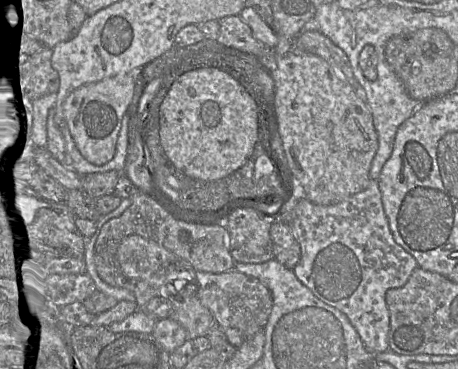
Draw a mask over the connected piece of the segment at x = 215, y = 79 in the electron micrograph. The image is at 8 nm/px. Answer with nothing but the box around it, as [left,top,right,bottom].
[160,68,257,178]

